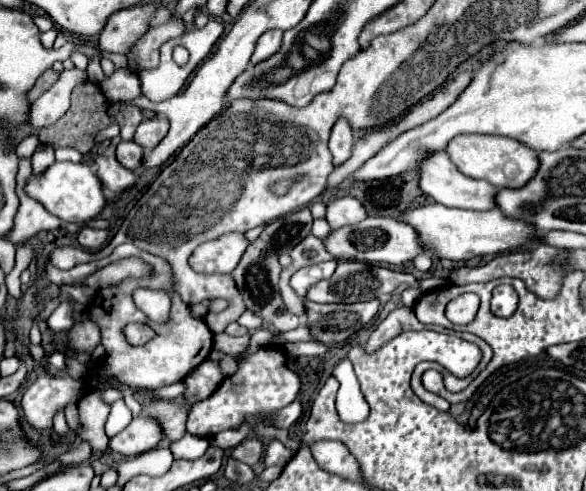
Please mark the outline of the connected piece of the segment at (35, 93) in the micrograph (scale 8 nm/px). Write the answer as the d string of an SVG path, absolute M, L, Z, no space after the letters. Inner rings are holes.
M48 69L38 81L36 81L36 85L34 85L34 89L28 93L28 99L30 99L30 103L34 103L46 89L50 89L52 87L52 83L58 79L58 75L52 71L52 69Z

